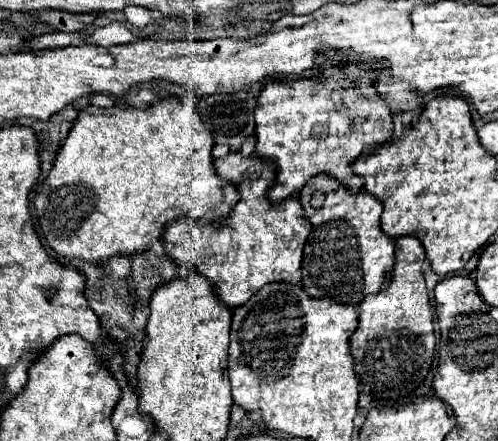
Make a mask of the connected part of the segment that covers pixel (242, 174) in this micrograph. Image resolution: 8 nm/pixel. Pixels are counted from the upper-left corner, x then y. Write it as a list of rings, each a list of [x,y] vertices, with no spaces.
[[[231,151],[225,159],[215,159],[215,167],[219,177],[235,181],[241,193],[239,203],[227,219],[217,223],[201,223],[191,215],[177,217],[163,231],[161,243],[165,253],[177,265],[187,265],[190,272],[205,275],[215,285],[219,299],[229,307],[247,303],[267,283],[301,283],[301,257],[311,223],[299,201],[271,205],[267,189],[275,183],[275,163],[257,155],[243,157]]]

